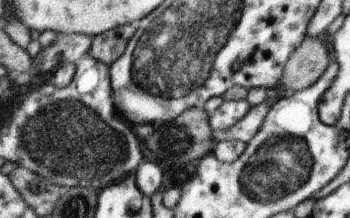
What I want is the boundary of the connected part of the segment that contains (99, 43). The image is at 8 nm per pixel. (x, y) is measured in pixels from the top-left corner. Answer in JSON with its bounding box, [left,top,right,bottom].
[91,24,136,65]

